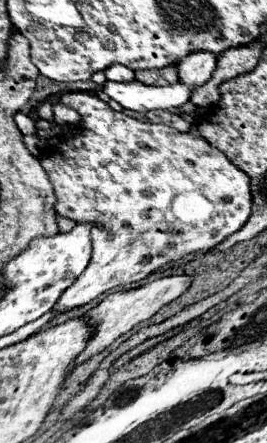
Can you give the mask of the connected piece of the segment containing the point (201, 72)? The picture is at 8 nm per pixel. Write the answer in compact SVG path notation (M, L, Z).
M190 52L190 56L182 58L178 64L180 82L202 86L206 80L210 80L216 66L218 56L214 56L212 52Z

